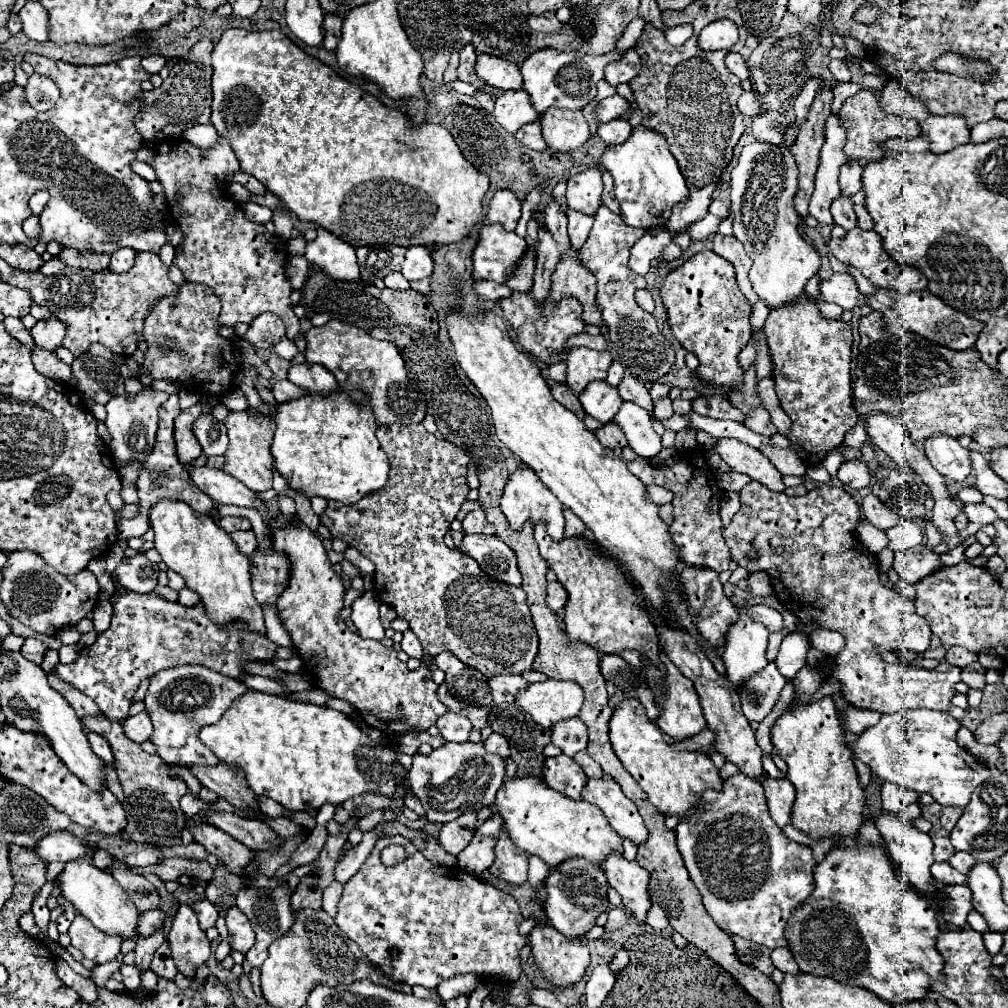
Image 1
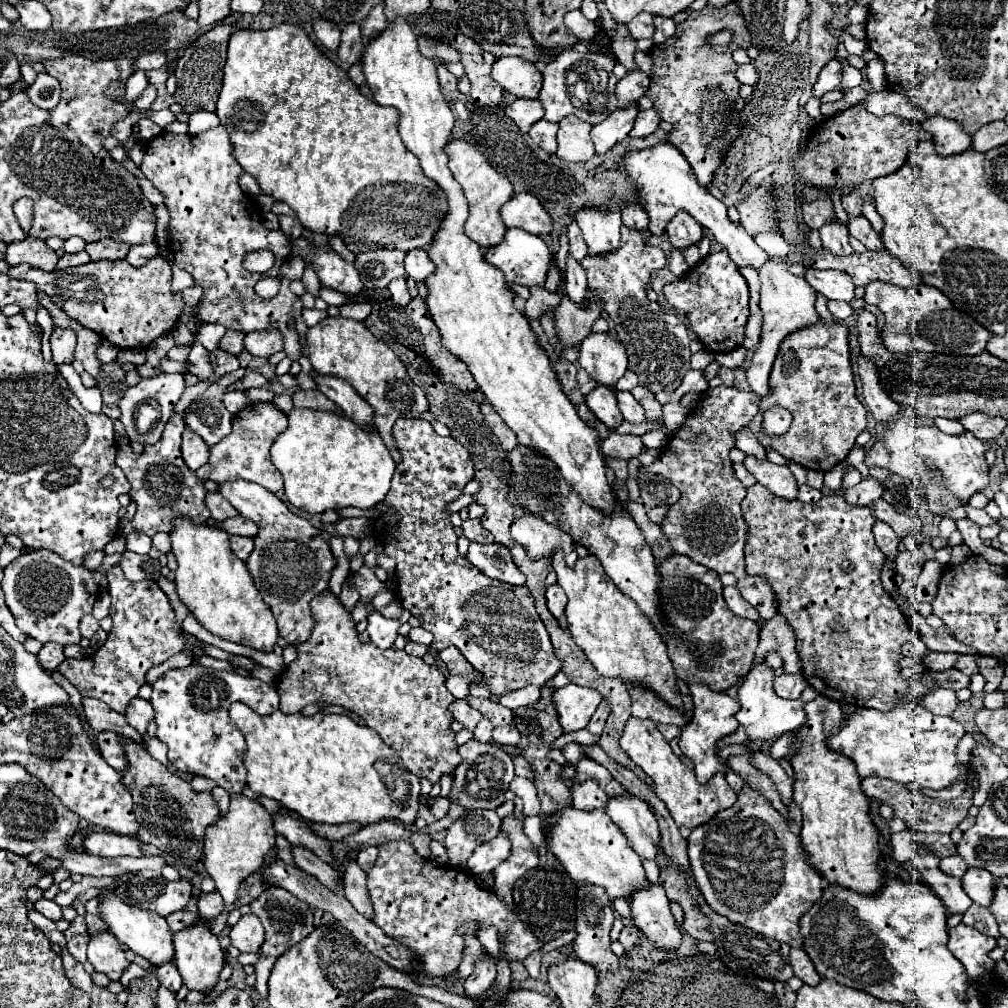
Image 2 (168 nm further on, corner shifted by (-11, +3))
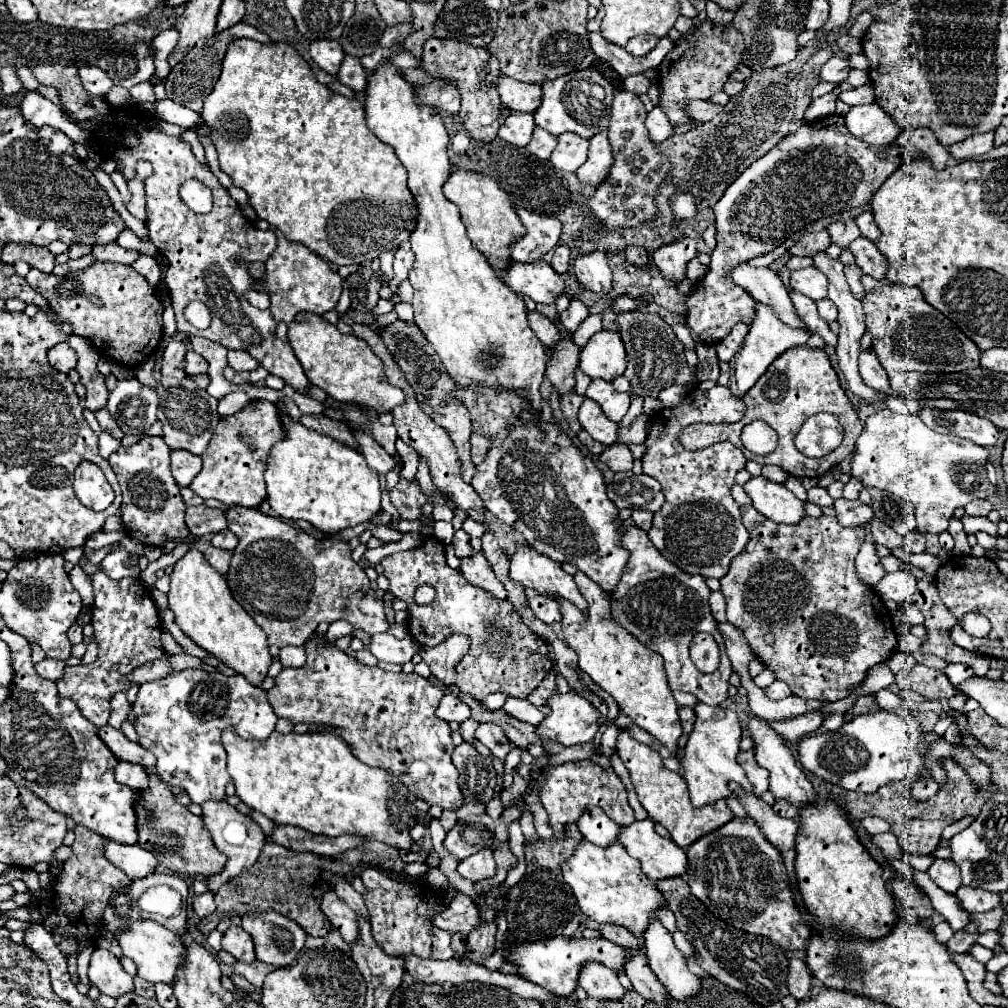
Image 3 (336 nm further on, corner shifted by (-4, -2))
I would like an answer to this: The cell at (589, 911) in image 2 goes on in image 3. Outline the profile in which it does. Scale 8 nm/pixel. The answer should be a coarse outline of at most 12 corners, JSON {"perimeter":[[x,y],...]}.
{"perimeter":[[584,963],[578,985],[596,999],[622,999],[624,987],[602,963]]}

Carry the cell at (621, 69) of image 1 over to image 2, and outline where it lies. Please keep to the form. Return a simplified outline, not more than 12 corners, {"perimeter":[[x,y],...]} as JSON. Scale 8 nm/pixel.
{"perimeter":[[641,70],[629,72],[615,90],[619,108],[635,106],[649,88]]}

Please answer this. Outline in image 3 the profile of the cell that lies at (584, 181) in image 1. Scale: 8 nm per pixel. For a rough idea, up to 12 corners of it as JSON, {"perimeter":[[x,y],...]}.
{"perimeter":[[606,251],[574,259],[574,275],[598,295],[612,287]]}

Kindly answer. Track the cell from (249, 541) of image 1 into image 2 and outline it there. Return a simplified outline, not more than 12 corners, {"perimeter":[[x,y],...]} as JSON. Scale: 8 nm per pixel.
{"perimeter":[[231,536],[231,550],[239,560],[247,560],[253,538]]}

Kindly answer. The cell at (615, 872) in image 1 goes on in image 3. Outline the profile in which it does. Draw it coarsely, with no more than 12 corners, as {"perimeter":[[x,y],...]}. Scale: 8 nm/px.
{"perimeter":[[670,931],[642,933],[650,969],[674,999],[700,991]]}

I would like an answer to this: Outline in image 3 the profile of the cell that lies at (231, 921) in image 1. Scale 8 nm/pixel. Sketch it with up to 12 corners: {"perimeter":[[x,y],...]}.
{"perimeter":[[240,925],[224,933],[222,949],[238,961],[256,959],[252,937]]}

